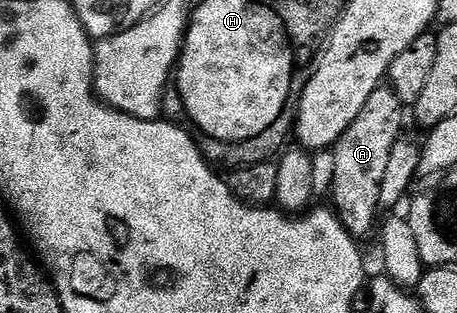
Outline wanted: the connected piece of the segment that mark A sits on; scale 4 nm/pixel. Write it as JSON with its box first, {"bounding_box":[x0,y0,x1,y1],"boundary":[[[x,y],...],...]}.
{"bounding_box":[330,85,404,240],"boundary":[[[389,85],[379,86],[372,92],[372,96],[368,96],[368,104],[364,104],[360,116],[356,116],[354,123],[342,133],[340,140],[332,147],[332,155],[334,154],[334,179],[330,182],[330,194],[334,197],[332,206],[338,219],[342,222],[343,228],[355,240],[363,240],[362,238],[368,237],[373,230],[375,233],[376,227],[379,225],[380,184],[384,184],[384,171],[388,168],[388,160],[392,160],[392,148],[396,144],[396,140],[403,137],[404,134],[402,110],[404,110],[404,104],[400,100],[400,96],[396,96],[396,92],[391,90]]]}

